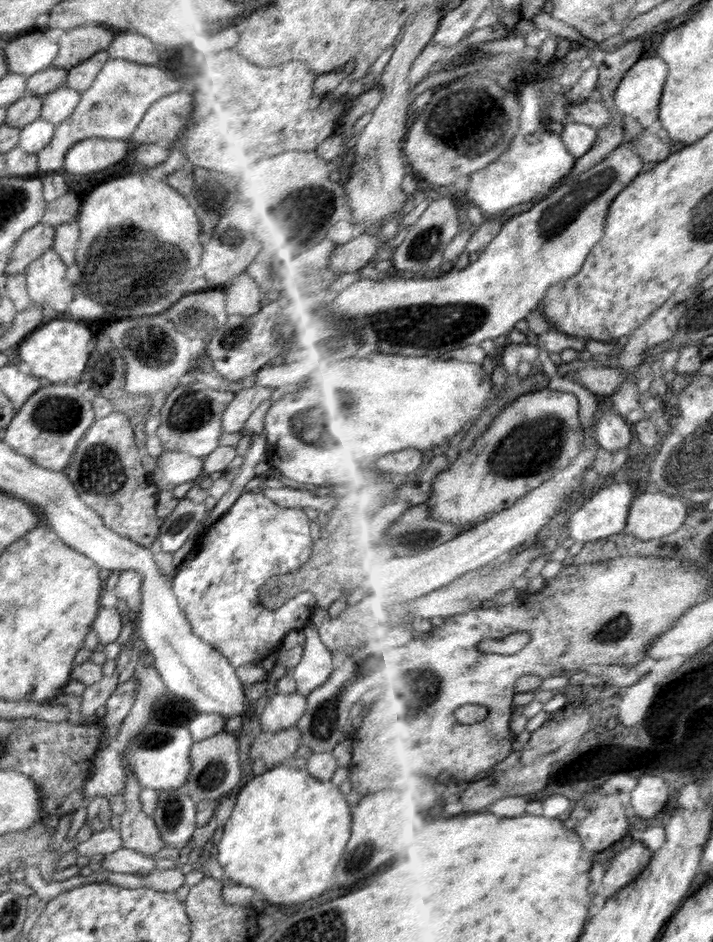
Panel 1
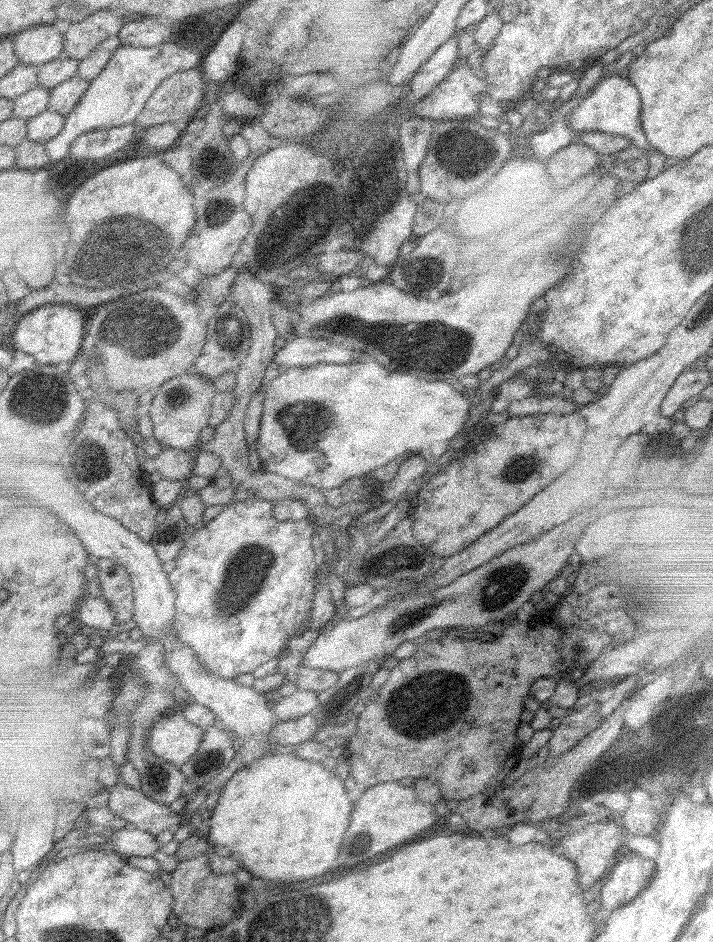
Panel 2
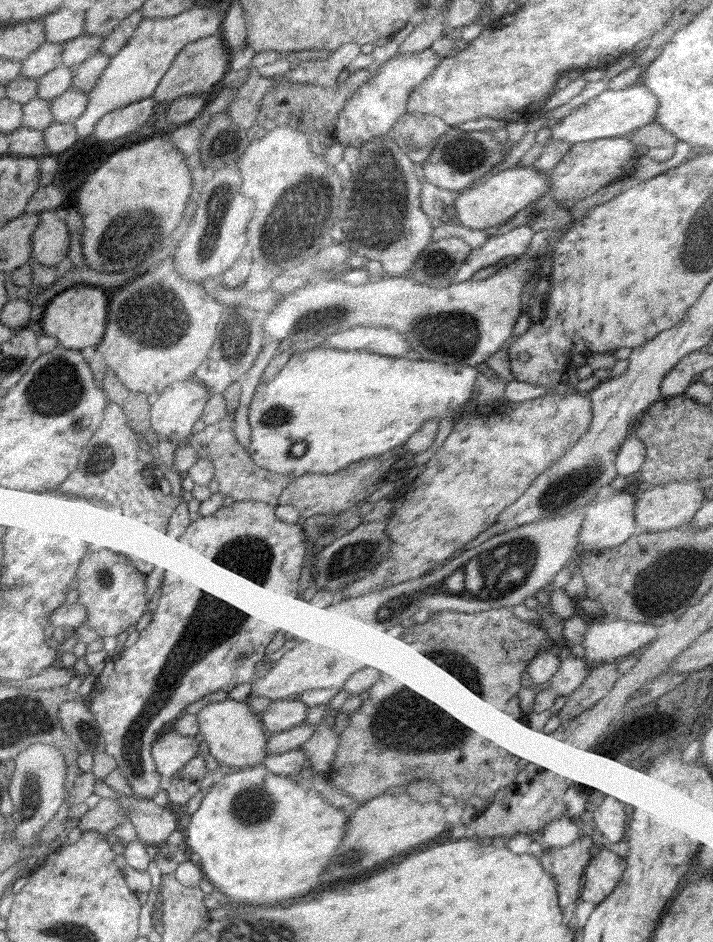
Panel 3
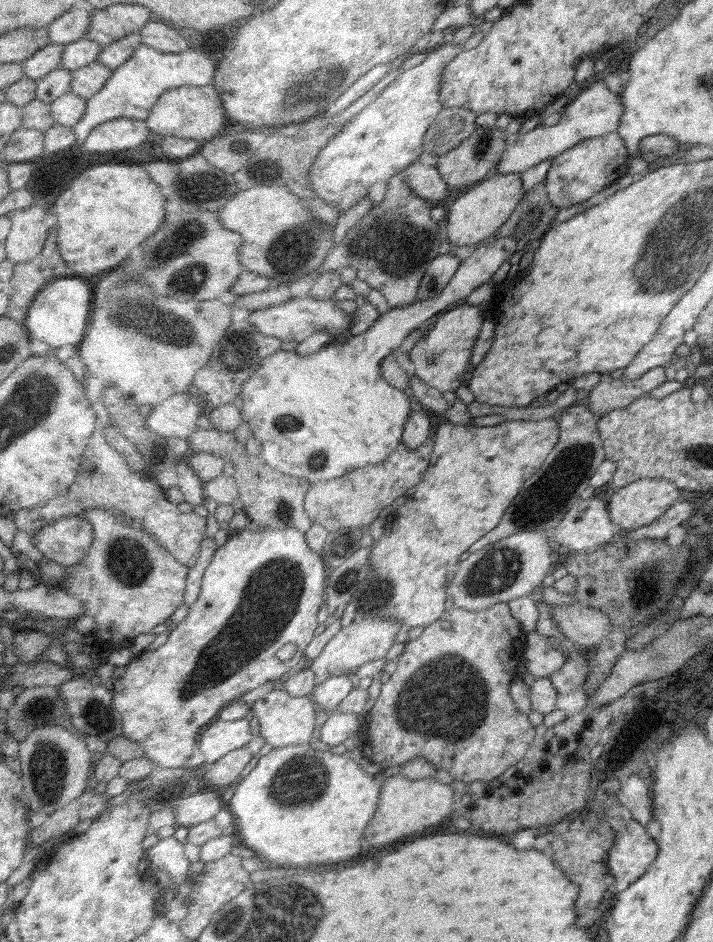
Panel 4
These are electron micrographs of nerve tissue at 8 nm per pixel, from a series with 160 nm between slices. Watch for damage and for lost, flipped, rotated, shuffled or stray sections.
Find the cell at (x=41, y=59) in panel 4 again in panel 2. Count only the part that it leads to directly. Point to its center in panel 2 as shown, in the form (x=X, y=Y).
(x=24, y=77)

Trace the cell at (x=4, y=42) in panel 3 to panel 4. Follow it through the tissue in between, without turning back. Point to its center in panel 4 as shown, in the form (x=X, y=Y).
(x=16, y=47)

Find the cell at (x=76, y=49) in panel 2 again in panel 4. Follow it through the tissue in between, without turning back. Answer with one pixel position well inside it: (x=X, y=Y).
(x=108, y=25)

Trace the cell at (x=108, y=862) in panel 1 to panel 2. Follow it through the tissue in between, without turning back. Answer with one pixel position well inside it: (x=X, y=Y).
(x=132, y=842)

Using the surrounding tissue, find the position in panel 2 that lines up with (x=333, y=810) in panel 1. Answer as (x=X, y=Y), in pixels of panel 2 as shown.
(x=327, y=798)

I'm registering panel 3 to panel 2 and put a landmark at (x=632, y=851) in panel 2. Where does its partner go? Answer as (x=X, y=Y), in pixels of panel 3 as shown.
(x=612, y=861)

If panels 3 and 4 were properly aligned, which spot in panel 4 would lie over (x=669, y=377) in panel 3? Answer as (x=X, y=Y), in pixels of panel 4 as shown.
(x=643, y=392)

